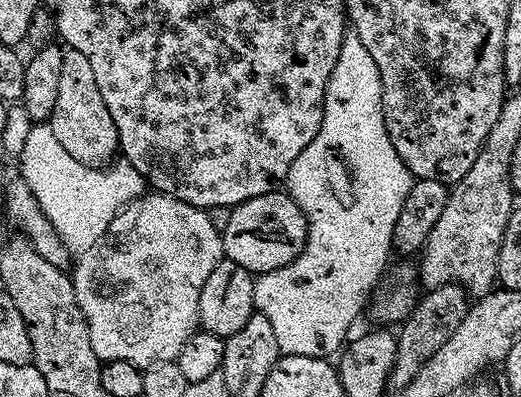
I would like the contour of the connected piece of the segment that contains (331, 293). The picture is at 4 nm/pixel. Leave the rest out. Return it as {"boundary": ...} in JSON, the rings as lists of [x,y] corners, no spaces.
{"boundary":[[[351,30],[346,31],[339,50],[339,58],[335,62],[335,70],[331,70],[331,78],[327,82],[323,122],[319,134],[315,134],[315,138],[311,138],[309,145],[299,154],[299,158],[295,158],[295,162],[291,162],[283,185],[284,191],[288,192],[290,198],[297,203],[299,210],[303,210],[305,220],[309,223],[305,245],[294,260],[287,262],[287,266],[276,268],[270,272],[262,272],[253,282],[254,309],[265,315],[267,322],[271,322],[271,327],[275,330],[275,338],[278,340],[284,355],[329,358],[332,357],[333,351],[336,353],[346,343],[347,337],[350,335],[350,333],[348,334],[349,327],[356,322],[357,315],[360,312],[364,313],[366,311],[367,305],[378,287],[377,279],[385,272],[385,263],[388,262],[389,256],[391,257],[393,252],[395,221],[399,219],[399,210],[403,210],[403,202],[407,202],[407,194],[411,190],[414,179],[414,176],[407,170],[407,166],[403,166],[399,154],[395,154],[395,146],[391,146],[391,138],[387,134],[387,126],[383,118],[383,106],[381,105],[379,66],[375,66],[375,58],[371,58],[371,50],[367,50],[367,46],[363,46],[363,42],[359,42],[355,33]]]}

